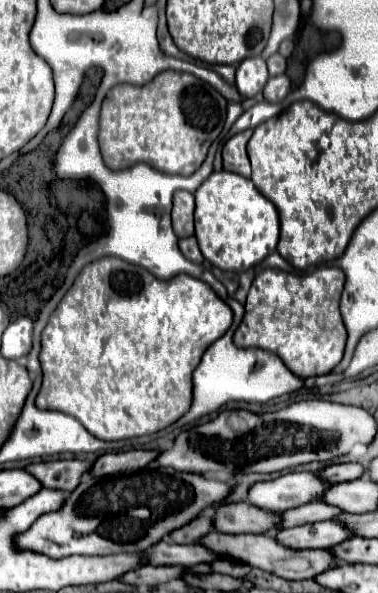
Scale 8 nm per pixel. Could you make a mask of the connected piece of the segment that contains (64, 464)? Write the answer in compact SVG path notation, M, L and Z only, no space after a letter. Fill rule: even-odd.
M73 458L73 460L51 460L51 462L35 462L25 466L25 470L35 476L45 488L59 488L71 492L79 478L89 470L89 464Z

